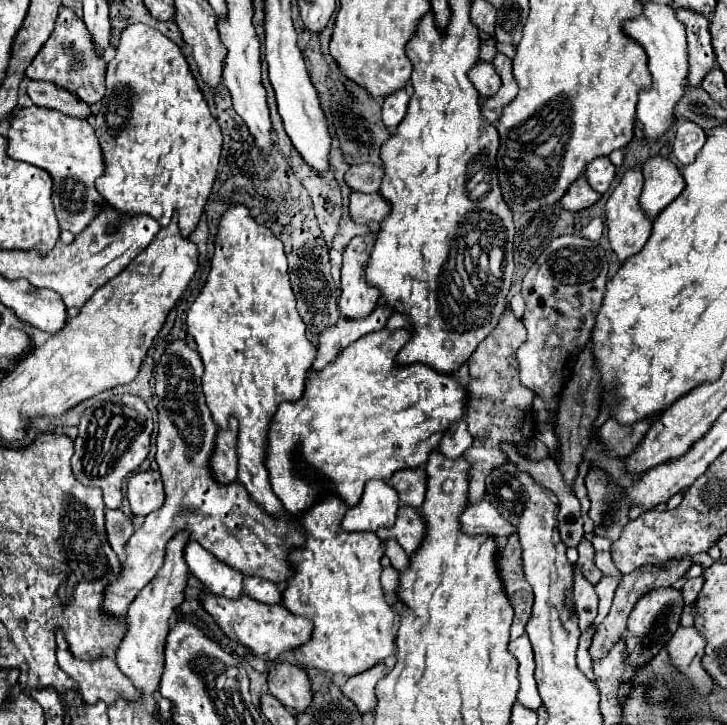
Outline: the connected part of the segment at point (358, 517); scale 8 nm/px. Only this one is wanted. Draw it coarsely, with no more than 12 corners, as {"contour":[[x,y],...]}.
{"contour":[[368,480],[342,528],[376,532],[392,526],[400,500],[380,480]]}

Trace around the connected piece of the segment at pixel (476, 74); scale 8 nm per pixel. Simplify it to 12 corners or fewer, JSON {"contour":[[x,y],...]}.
{"contour":[[490,62],[470,70],[470,82],[482,98],[500,88],[500,76]]}

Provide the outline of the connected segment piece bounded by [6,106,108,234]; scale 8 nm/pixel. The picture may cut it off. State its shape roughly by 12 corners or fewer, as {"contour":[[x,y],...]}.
{"contour":[[20,108],[6,152],[52,176],[60,228],[108,208],[104,160],[86,120]]}

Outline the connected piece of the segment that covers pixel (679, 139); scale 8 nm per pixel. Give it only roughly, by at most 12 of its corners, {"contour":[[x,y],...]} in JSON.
{"contour":[[694,122],[676,124],[674,154],[686,166],[706,142]]}

